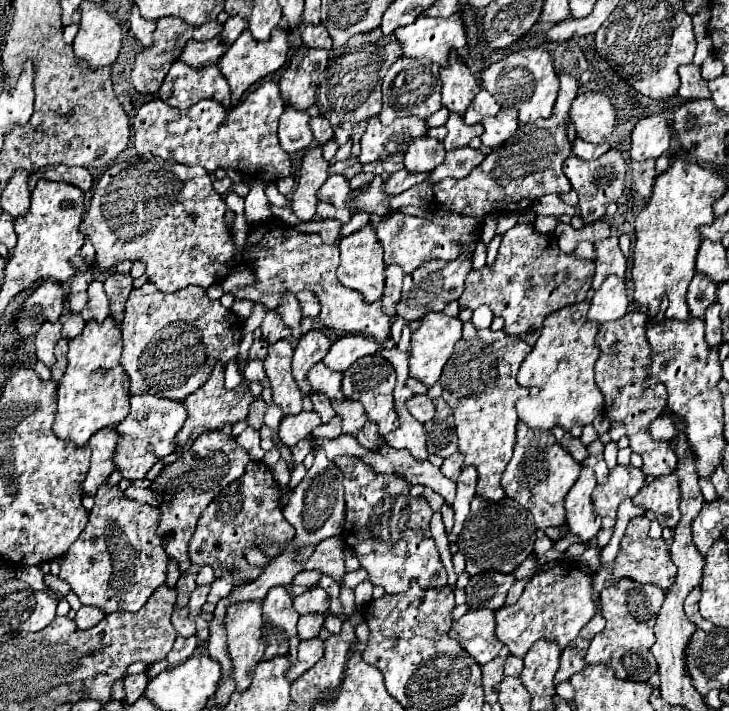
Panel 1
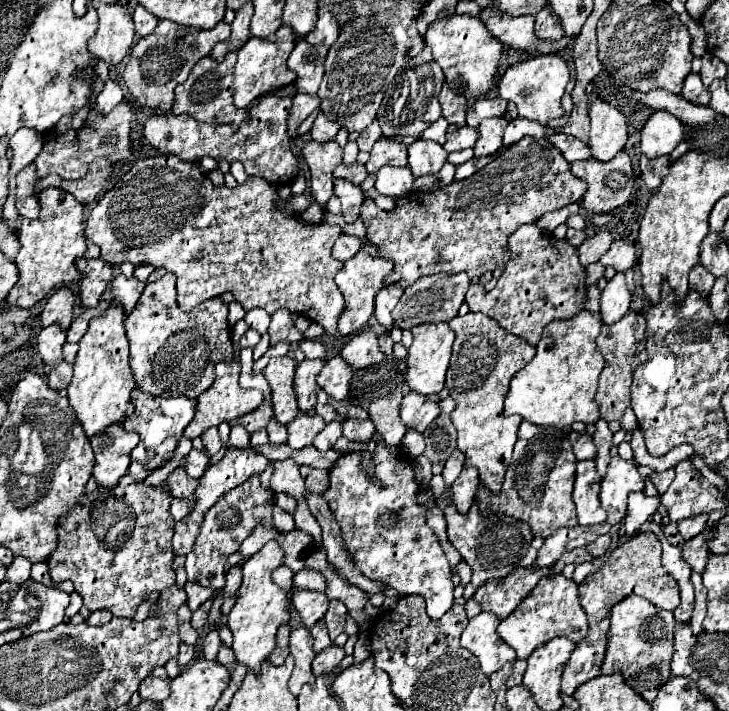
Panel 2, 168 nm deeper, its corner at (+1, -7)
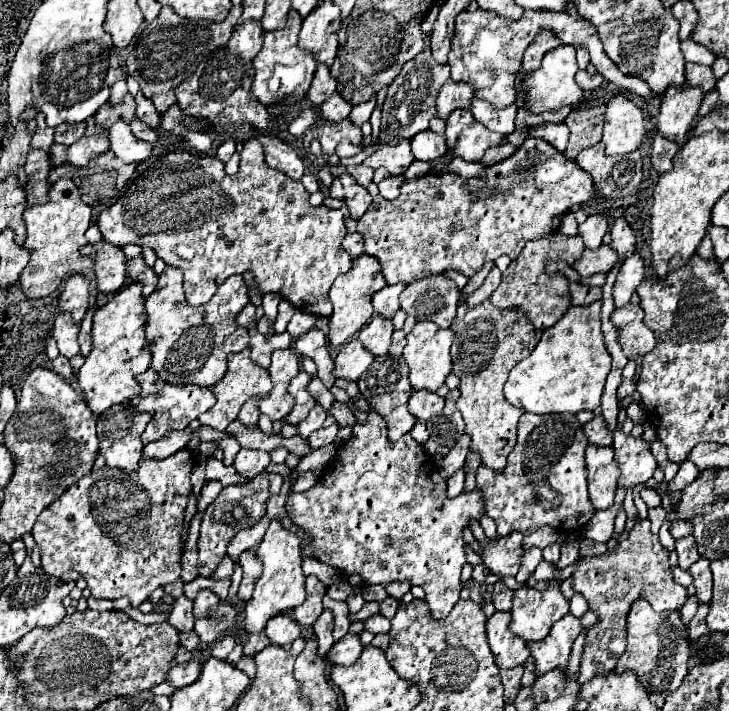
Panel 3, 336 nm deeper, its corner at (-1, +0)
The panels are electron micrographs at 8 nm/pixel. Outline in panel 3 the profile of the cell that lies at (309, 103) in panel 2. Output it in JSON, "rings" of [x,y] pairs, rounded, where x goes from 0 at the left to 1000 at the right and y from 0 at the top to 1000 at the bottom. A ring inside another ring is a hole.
{"rings":[[[438,90],[435,101],[432,101],[432,110],[429,110],[429,118],[421,129],[421,141],[427,143],[427,149],[440,149],[449,138],[457,135],[462,124],[462,115],[460,110],[454,107],[454,98],[449,90]]]}

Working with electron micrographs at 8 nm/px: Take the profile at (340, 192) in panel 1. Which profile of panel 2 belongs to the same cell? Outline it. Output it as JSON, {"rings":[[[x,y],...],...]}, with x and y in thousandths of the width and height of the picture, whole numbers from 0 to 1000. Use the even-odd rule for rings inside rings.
{"rings":[[[462,252],[460,255],[460,274],[465,277],[465,283],[471,288],[473,311],[484,314],[492,305],[492,291],[498,286],[498,269],[473,252]]]}

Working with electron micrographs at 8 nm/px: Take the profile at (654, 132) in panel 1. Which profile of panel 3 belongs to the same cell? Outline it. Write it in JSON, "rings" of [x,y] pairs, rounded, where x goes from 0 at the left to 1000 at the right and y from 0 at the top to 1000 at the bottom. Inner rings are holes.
{"rings":[[[945,118],[918,121],[909,132],[909,146],[901,169],[901,183],[926,197],[929,203],[942,200],[942,186],[948,183],[948,172],[967,138],[964,124],[953,124]]]}

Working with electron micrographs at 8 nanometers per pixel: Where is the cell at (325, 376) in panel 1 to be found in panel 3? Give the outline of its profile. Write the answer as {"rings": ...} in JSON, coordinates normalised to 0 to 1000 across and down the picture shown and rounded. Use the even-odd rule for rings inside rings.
{"rings":[[[492,475],[479,478],[460,504],[460,529],[473,534],[490,534],[512,509],[512,498],[495,484]]]}

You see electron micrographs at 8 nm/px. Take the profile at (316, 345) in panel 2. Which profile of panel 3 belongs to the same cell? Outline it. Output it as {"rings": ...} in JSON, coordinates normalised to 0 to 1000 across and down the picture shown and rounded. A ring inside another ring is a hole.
{"rings":[[[429,461],[427,467],[416,470],[405,481],[405,492],[435,512],[438,518],[435,529],[449,543],[449,549],[460,557],[462,565],[476,568],[484,577],[490,596],[481,602],[479,622],[465,627],[462,639],[449,650],[446,658],[449,667],[440,667],[438,678],[427,689],[396,698],[394,726],[427,757],[432,771],[429,785],[435,785],[438,790],[462,799],[471,810],[492,807],[498,813],[498,821],[531,824],[534,819],[545,819],[545,816],[561,816],[561,819],[567,816],[567,821],[583,830],[586,847],[594,855],[591,866],[597,872],[613,869],[621,852],[630,847],[630,833],[635,827],[632,799],[641,790],[635,745],[643,743],[646,731],[657,731],[660,726],[665,726],[663,695],[657,689],[649,689],[649,692],[632,692],[627,700],[616,700],[613,675],[602,667],[602,658],[597,655],[594,644],[583,636],[578,624],[572,624],[564,616],[564,610],[550,613],[550,619],[545,622],[534,622],[525,585],[520,585],[514,577],[495,579],[479,563],[476,551],[460,543],[460,529],[457,529],[460,515],[457,515],[457,504],[451,501],[447,475],[443,466]]]}

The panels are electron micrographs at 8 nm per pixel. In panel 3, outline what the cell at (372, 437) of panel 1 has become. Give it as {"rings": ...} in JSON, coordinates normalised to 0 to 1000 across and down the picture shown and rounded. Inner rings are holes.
{"rings":[[[460,565],[451,579],[460,585],[460,591],[462,591],[465,599],[484,599],[490,594],[487,585],[484,585],[484,579],[473,568],[468,568],[468,565]]]}

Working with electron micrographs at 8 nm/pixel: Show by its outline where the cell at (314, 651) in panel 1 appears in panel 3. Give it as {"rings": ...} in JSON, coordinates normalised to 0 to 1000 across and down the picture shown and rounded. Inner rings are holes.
{"rings":[[[476,892],[471,895],[471,900],[460,903],[454,917],[449,920],[449,925],[457,931],[457,934],[471,934],[471,937],[484,937],[492,923],[498,917],[498,906],[492,900],[492,892]]]}

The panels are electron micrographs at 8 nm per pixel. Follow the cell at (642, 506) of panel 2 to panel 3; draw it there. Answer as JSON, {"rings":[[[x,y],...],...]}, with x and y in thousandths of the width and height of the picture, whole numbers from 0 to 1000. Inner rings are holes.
{"rings":[[[945,647],[934,650],[934,658],[931,658],[929,669],[918,678],[918,689],[915,689],[915,695],[923,695],[923,692],[937,689],[937,686],[945,684],[956,669],[959,669],[959,658],[956,658],[956,655],[951,655]]]}

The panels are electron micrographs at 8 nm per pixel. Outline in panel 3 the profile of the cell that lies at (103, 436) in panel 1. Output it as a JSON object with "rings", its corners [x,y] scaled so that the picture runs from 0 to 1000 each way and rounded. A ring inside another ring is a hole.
{"rings":[[[177,565],[152,571],[147,579],[141,579],[133,591],[133,613],[136,613],[136,636],[144,641],[147,655],[163,655],[171,664],[182,664],[191,658],[191,647],[196,641],[196,622],[193,610],[204,591],[210,588],[210,579],[191,579]]]}

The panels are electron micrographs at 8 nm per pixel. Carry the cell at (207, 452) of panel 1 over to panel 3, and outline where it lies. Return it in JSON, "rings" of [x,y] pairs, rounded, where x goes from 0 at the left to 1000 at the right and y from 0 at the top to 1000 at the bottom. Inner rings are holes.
{"rings":[[[331,630],[328,639],[325,639],[325,644],[322,644],[322,653],[320,655],[322,655],[325,667],[339,669],[339,672],[347,672],[347,669],[358,667],[366,658],[369,650],[372,650],[372,644],[369,644],[366,636]]]}

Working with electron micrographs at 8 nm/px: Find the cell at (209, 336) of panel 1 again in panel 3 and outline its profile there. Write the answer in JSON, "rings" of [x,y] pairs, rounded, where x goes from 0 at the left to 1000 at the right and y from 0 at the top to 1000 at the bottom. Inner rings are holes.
{"rings":[[[229,374],[213,411],[202,419],[202,478],[210,495],[207,518],[232,540],[273,540],[292,543],[311,523],[311,498],[333,492],[342,484],[339,461],[325,456],[325,442],[342,425],[342,414],[333,388],[317,388],[309,394],[298,414],[278,430],[259,430],[251,411],[251,383],[240,374]]]}

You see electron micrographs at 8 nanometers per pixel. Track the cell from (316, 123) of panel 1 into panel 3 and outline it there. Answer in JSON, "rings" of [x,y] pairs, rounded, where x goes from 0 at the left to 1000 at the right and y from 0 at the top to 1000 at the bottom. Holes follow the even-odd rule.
{"rings":[[[460,132],[460,135],[454,135],[446,146],[440,146],[440,163],[443,163],[449,172],[471,169],[471,166],[479,163],[481,152],[484,152],[484,149],[481,149],[468,132]]]}

